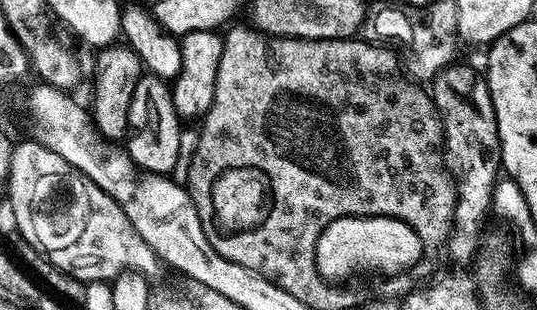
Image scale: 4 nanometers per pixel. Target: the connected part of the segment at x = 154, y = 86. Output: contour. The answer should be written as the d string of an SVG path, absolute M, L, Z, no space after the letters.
M153 76L139 78L136 92L132 92L132 104L128 108L128 137L124 149L138 170L147 175L173 175L178 153L182 150L183 123L172 104L170 92L171 87L163 79Z

